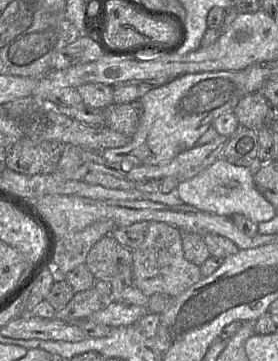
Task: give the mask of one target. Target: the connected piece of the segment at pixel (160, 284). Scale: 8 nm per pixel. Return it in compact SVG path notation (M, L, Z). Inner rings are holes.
M148 222L143 242L132 250L132 283L144 295L166 294L176 297L202 279L200 266L184 257L182 232L163 222Z

